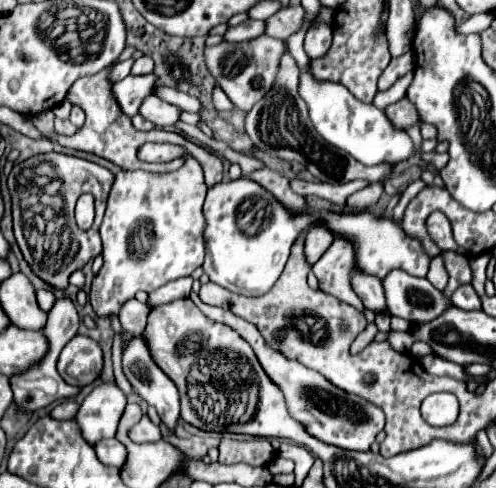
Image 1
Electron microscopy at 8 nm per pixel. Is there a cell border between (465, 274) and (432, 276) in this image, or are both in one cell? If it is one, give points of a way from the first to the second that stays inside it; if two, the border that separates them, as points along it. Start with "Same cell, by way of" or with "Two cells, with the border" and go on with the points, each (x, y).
Two cells, with the border (440, 255), (445, 261), (447, 272), (449, 272), (449, 284), (447, 284), (443, 292)

